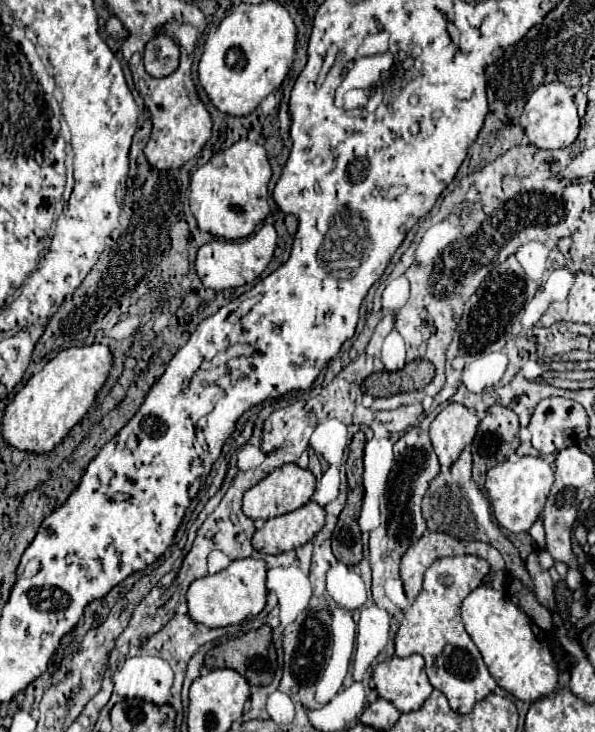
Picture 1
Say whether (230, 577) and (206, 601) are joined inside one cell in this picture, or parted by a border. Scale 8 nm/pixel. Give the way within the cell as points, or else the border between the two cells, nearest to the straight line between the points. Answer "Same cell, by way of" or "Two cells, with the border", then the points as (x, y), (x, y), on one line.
Same cell, by way of (220, 592)

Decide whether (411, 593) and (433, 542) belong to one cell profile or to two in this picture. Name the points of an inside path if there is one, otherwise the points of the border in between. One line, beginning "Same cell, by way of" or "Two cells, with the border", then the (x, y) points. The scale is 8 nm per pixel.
Same cell, by way of (416, 579), (413, 562)

